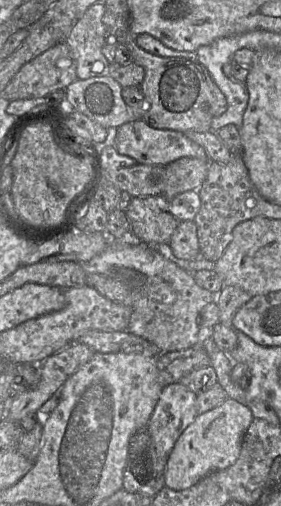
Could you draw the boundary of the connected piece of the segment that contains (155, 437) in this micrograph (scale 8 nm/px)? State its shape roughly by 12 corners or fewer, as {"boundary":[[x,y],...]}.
{"boundary":[[181,382],[162,388],[147,429],[168,457],[197,415],[197,394]]}

